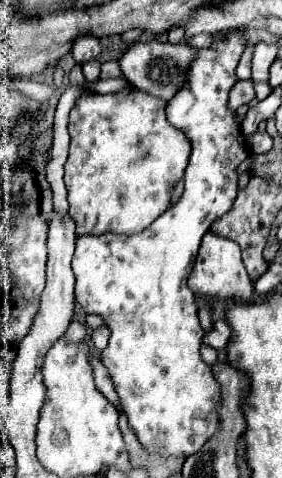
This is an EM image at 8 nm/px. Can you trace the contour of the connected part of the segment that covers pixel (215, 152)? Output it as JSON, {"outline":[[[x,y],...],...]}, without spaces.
{"outline":[[[235,28],[227,30],[227,32],[221,32],[219,36],[221,38],[217,38],[209,48],[199,48],[197,50],[195,60],[191,60],[191,66],[187,70],[187,80],[185,80],[183,88],[175,94],[175,98],[171,98],[167,102],[167,120],[173,126],[181,128],[187,134],[187,138],[191,140],[191,146],[193,146],[191,160],[189,160],[189,166],[187,166],[187,172],[185,172],[185,192],[183,192],[181,200],[177,204],[173,204],[163,216],[159,216],[149,228],[145,228],[139,234],[131,234],[131,236],[125,236],[125,234],[103,234],[103,236],[81,236],[81,238],[77,238],[77,248],[75,248],[75,254],[73,254],[73,272],[75,272],[75,278],[77,278],[75,298],[77,298],[77,302],[81,304],[81,308],[85,312],[101,314],[105,318],[105,324],[111,330],[109,344],[101,352],[101,362],[103,362],[103,366],[107,368],[107,372],[111,376],[113,388],[119,394],[121,406],[123,406],[125,414],[129,416],[129,424],[135,430],[135,434],[139,436],[141,444],[145,446],[147,452],[163,454],[163,456],[169,456],[169,454],[185,454],[185,456],[195,454],[207,442],[207,438],[211,438],[213,432],[217,430],[217,412],[215,412],[215,408],[219,408],[219,384],[211,378],[209,366],[199,356],[203,330],[201,330],[201,324],[199,324],[199,318],[197,318],[197,298],[195,298],[195,294],[187,286],[187,276],[189,276],[189,272],[193,268],[193,262],[195,262],[195,256],[197,256],[197,250],[199,250],[203,234],[211,228],[211,224],[215,220],[219,220],[223,214],[227,214],[231,210],[231,206],[235,202],[235,196],[237,196],[237,190],[239,190],[237,188],[237,166],[249,156],[249,150],[245,148],[245,136],[241,134],[241,128],[239,128],[239,122],[237,122],[237,114],[233,110],[229,110],[229,92],[235,86],[235,82],[237,82],[235,68],[237,68],[239,58],[241,58],[241,54],[245,50],[245,40],[243,40],[241,32],[235,30]]]}

